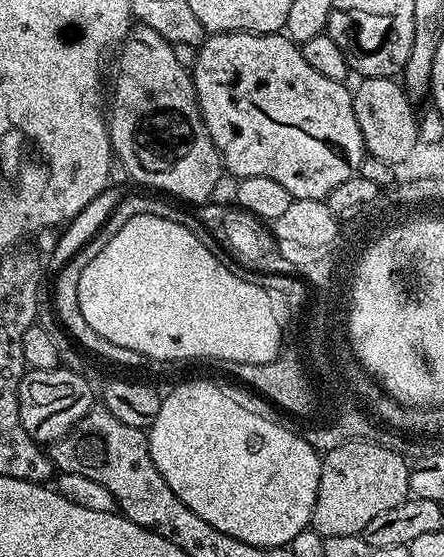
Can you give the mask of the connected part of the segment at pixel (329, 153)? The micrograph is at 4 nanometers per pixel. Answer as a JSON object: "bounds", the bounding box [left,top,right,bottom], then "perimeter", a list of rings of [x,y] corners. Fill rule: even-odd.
{"bounds":[193,33,365,199],"perimeter":[[[286,33],[277,34],[211,34],[204,37],[198,47],[199,55],[195,58],[193,65],[193,77],[195,80],[195,95],[199,101],[199,111],[203,117],[205,128],[217,148],[219,157],[223,159],[223,168],[228,175],[235,174],[236,179],[248,178],[249,176],[269,176],[269,180],[277,180],[284,188],[289,188],[292,199],[317,198],[326,199],[327,195],[337,188],[337,184],[345,184],[351,176],[359,173],[359,166],[363,163],[365,151],[363,148],[363,137],[361,128],[357,128],[357,116],[353,112],[351,103],[352,91],[337,80],[328,80],[316,72],[313,67],[305,61],[302,49],[287,37]]]}

